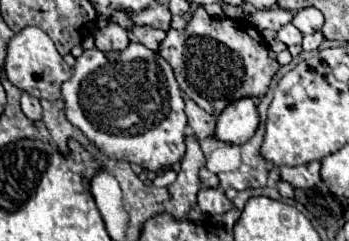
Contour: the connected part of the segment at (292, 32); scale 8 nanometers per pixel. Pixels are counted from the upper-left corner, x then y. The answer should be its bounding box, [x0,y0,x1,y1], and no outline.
[277,24,303,46]

